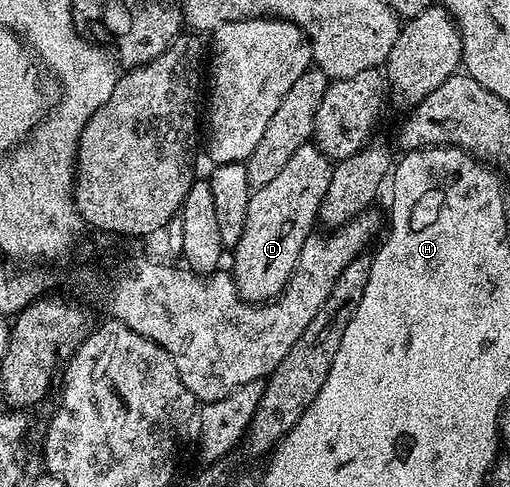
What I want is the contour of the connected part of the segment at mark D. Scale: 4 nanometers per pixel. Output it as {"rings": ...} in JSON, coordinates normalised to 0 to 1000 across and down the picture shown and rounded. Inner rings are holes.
{"rings":[[[604,292],[580,308],[567,335],[535,366],[535,374],[498,388],[486,407],[486,437],[480,441],[480,464],[473,478],[471,495],[457,509],[461,536],[449,544],[461,569],[461,585],[473,612],[488,624],[512,624],[539,614],[555,602],[555,591],[567,571],[578,561],[582,530],[590,522],[590,505],[614,483],[625,450],[629,407],[637,407],[637,390],[645,390],[645,366],[653,331],[616,294]]]}

